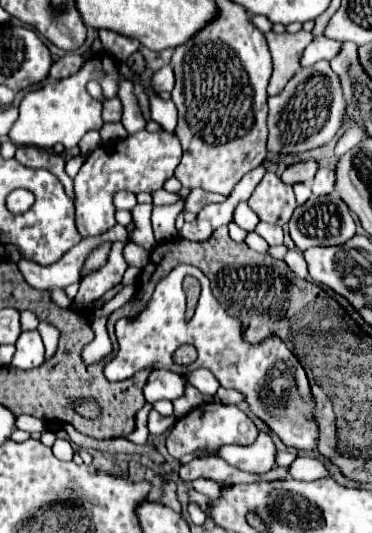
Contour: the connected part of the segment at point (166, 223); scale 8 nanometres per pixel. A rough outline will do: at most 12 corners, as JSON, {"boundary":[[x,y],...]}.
{"boundary":[[176,204],[154,206],[152,230],[156,242],[174,240],[176,216],[182,212]]}

